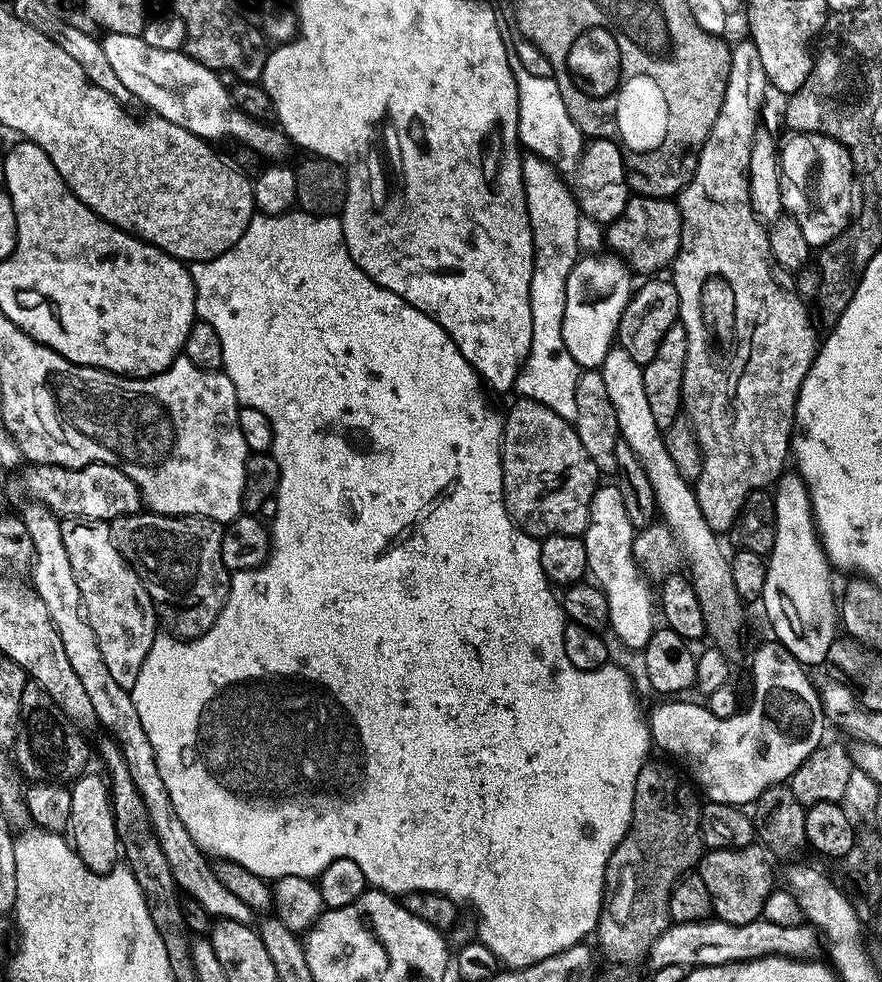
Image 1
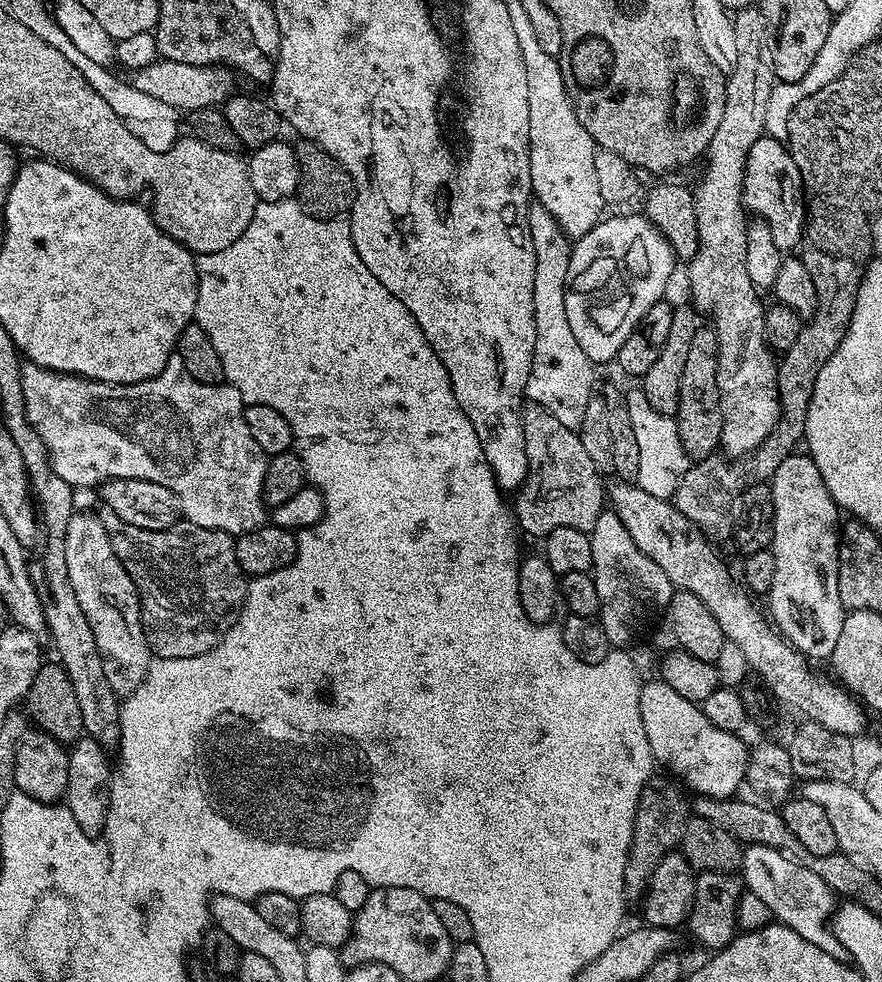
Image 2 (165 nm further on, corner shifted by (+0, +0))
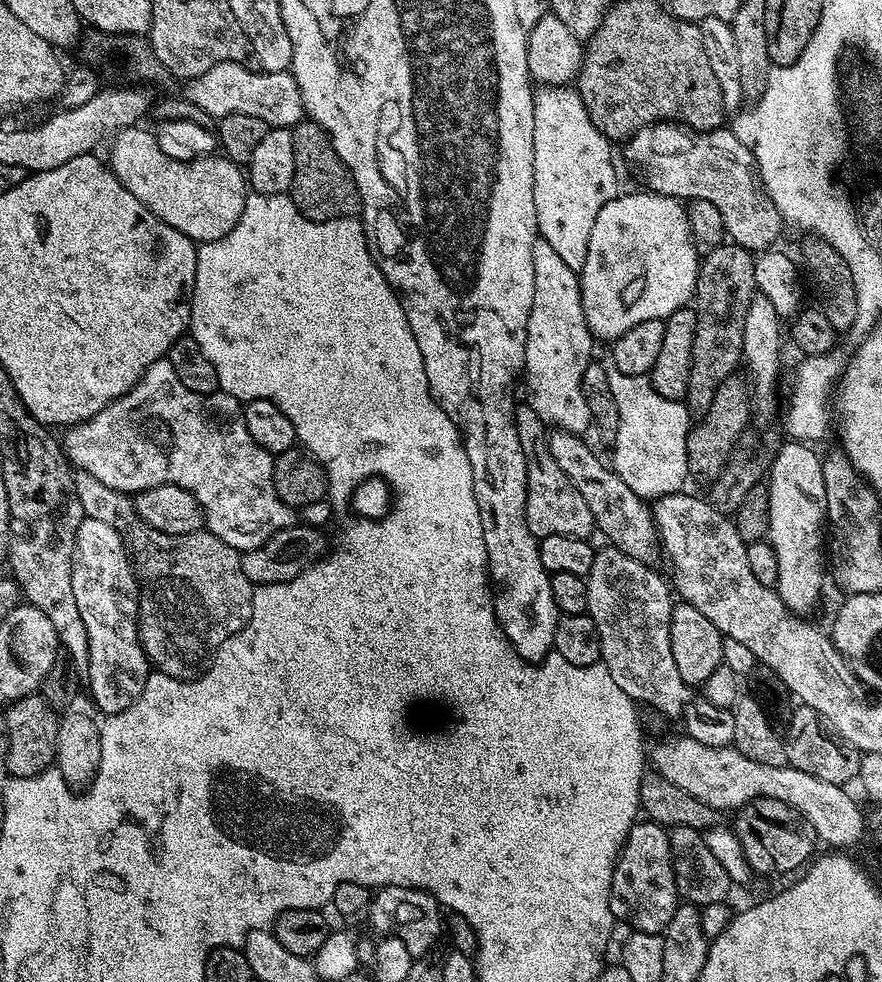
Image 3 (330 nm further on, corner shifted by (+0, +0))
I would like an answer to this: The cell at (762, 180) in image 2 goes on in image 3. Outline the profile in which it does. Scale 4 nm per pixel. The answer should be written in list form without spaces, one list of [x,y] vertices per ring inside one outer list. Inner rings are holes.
[[[660,121],[644,125],[628,138],[624,147],[629,162],[638,168],[651,191],[679,200],[711,202],[722,214],[727,237],[744,249],[771,249],[780,231],[785,231],[780,212],[760,182],[756,159],[731,129],[696,132],[672,121]]]

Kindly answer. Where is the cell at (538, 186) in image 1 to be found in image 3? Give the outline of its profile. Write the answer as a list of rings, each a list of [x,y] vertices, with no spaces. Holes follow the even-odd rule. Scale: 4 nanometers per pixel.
[[[538,238],[534,242],[534,302],[530,306],[528,319],[522,384],[523,387],[524,384],[528,387],[526,403],[543,418],[545,425],[561,432],[583,434],[593,424],[590,406],[586,402],[582,386],[586,366],[594,360],[592,344],[594,345],[594,337],[582,310],[580,277],[577,269],[566,266],[566,262],[554,250],[554,246],[550,246],[550,242],[543,238]]]

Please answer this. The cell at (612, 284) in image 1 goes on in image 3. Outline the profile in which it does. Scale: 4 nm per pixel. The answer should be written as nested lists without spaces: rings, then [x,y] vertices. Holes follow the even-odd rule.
[[[651,190],[644,192],[632,192],[629,196],[617,195],[615,200],[606,202],[602,210],[598,210],[598,222],[594,222],[594,230],[590,230],[590,246],[586,250],[586,262],[584,267],[579,269],[580,293],[582,294],[582,310],[588,323],[588,328],[597,341],[605,340],[611,342],[616,340],[626,330],[638,326],[638,322],[647,320],[664,320],[670,314],[674,314],[679,308],[685,307],[695,297],[696,279],[700,276],[701,257],[697,255],[695,242],[692,239],[691,224],[688,221],[688,214],[685,205],[679,199],[670,196],[661,196]]]

